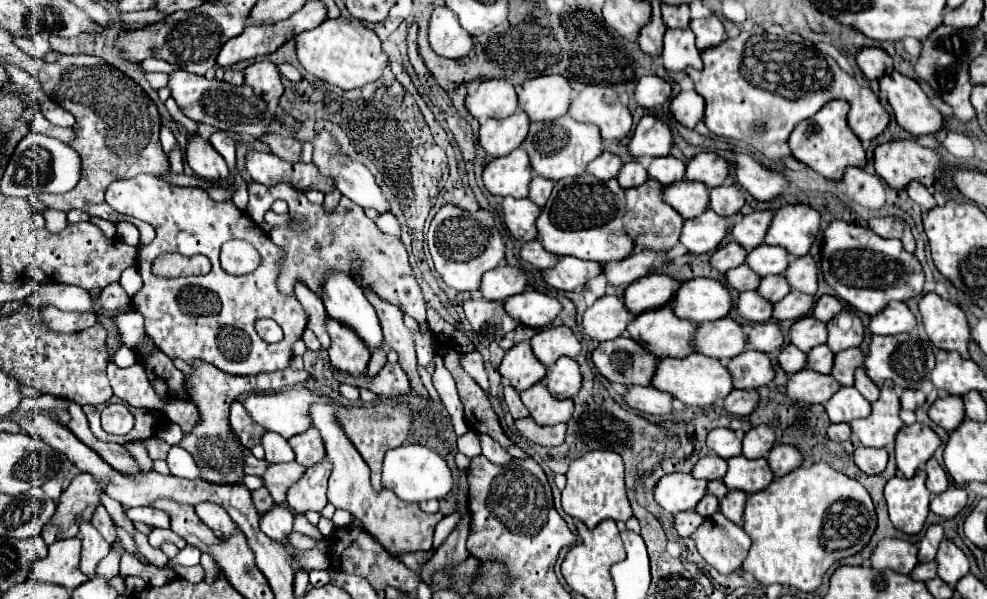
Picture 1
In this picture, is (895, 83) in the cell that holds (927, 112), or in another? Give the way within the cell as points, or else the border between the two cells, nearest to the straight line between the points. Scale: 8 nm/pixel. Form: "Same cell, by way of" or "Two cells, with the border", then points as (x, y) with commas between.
Same cell, by way of (910, 103)

